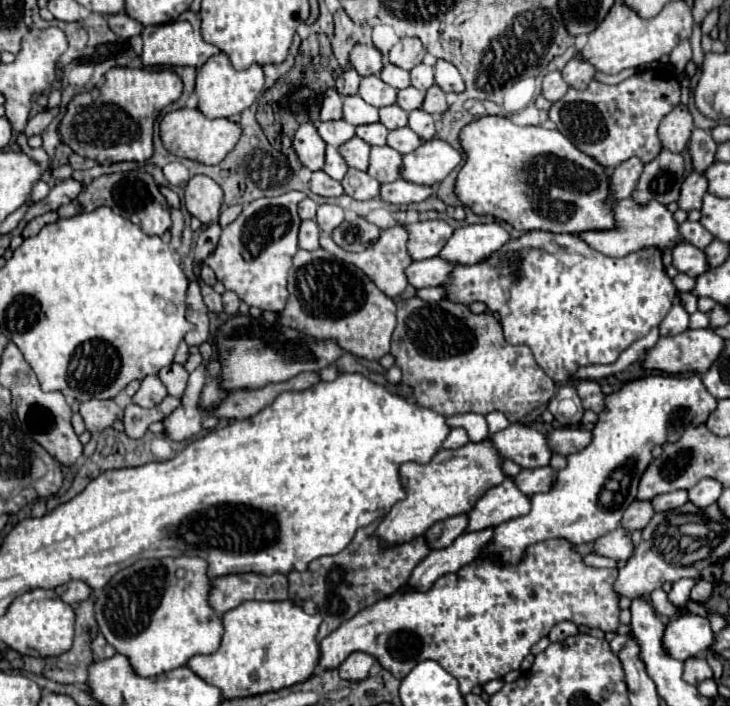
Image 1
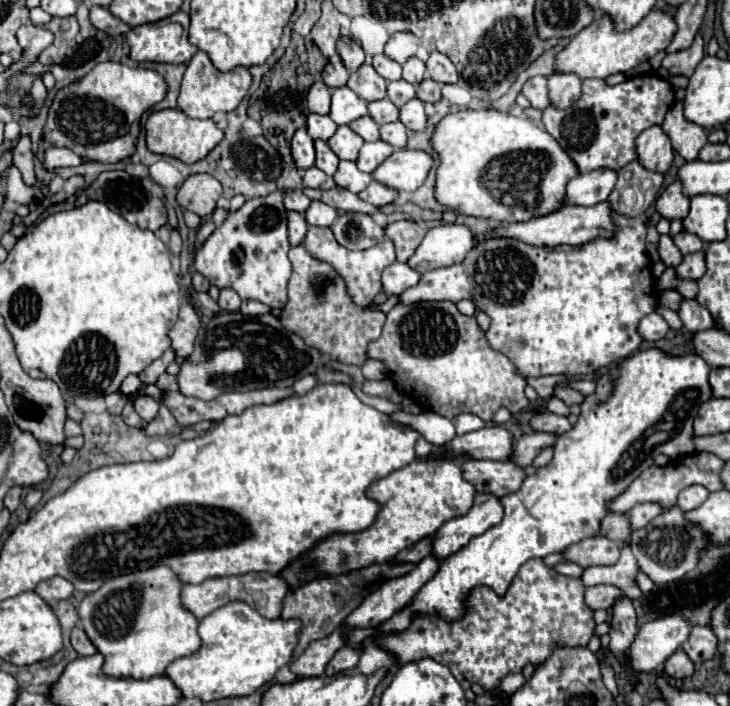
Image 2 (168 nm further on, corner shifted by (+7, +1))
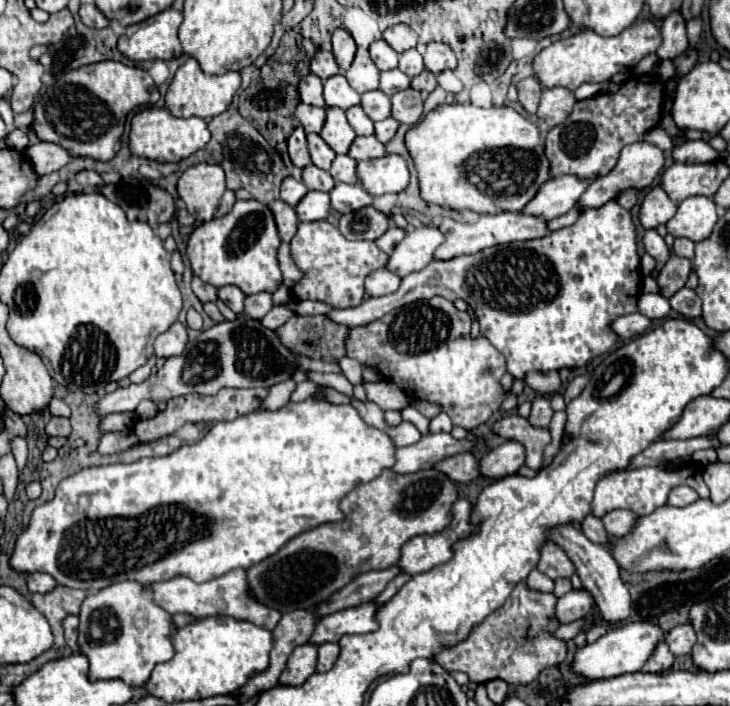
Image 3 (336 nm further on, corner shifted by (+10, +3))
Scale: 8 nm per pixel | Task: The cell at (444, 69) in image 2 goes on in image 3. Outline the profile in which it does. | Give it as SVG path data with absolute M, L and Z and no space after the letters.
M427 43L427 51L423 59L425 59L425 69L435 75L439 75L445 69L457 67L457 59L445 43Z

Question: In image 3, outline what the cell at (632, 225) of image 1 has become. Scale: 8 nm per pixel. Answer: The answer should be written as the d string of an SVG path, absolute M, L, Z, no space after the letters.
M497 213L497 215L481 215L477 223L459 223L449 217L445 217L439 225L439 229L445 233L445 243L435 251L435 259L451 259L457 255L473 255L477 251L483 251L485 247L493 245L503 245L511 241L529 241L529 239L539 239L551 233L547 227L547 221L537 219L533 215L525 213Z

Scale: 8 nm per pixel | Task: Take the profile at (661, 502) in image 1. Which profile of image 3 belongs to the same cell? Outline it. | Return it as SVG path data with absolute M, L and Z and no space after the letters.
M617 509L617 511L607 513L603 517L603 523L605 523L605 529L609 535L621 537L621 535L629 535L633 531L633 527L637 525L637 519L639 519L637 513L627 511L627 509Z

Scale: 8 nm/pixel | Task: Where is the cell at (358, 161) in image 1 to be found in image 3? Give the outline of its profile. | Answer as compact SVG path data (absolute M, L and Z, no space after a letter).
M333 107L333 109L327 109L327 119L325 119L321 137L335 153L341 155L341 153L349 153L349 147L357 135L353 127L349 127L345 119L345 111Z

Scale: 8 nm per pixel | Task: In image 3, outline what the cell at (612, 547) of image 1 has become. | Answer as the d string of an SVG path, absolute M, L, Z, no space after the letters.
M553 541L545 543L545 547L541 549L541 559L539 559L537 567L541 573L545 573L551 579L571 577L575 573L573 561L569 559L569 555L565 555L565 549Z

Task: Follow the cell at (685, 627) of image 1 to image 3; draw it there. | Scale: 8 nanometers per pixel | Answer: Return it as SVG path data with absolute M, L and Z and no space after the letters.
M637 621L637 623L625 623L611 631L607 631L601 639L597 639L593 645L585 645L577 651L573 661L573 671L587 677L587 679L609 679L619 677L623 673L635 673L641 671L641 667L649 661L653 655L657 643L663 639L663 629L649 621Z

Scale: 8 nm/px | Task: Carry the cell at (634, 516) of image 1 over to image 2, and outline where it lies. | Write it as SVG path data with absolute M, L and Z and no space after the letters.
M608 513L602 523L600 523L600 535L602 537L608 537L616 543L624 541L630 537L630 529L628 529L628 519L624 515L614 515L614 513Z

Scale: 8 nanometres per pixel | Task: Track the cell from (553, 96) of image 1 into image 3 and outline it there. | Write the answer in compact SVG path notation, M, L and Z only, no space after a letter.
M527 77L523 81L517 83L517 91L519 91L519 103L523 105L523 109L527 113L535 113L539 107L539 97L541 97L541 83L537 77Z

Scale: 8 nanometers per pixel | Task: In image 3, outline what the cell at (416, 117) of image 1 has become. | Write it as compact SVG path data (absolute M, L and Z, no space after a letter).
M405 89L399 91L391 97L393 101L393 117L399 123L405 125L415 125L421 121L421 113L423 113L423 99L419 91L413 89Z

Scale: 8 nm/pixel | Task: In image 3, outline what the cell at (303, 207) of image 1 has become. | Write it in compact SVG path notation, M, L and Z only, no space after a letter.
M287 177L287 179L283 181L283 185L281 185L281 199L283 199L285 203L289 203L291 207L295 207L295 205L305 197L305 193L307 193L305 185L303 185L301 181L293 179L293 177Z

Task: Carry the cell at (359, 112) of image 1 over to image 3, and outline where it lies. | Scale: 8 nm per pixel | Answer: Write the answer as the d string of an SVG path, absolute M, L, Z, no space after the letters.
M339 73L325 81L325 107L341 107L347 111L349 107L355 107L361 103L361 95L351 89L347 79Z

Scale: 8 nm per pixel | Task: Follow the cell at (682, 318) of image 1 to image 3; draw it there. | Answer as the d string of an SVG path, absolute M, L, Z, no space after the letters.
M633 313L633 315L623 315L621 319L615 319L611 327L625 341L625 339L635 339L637 335L645 333L651 327L651 319L645 317L643 313Z

